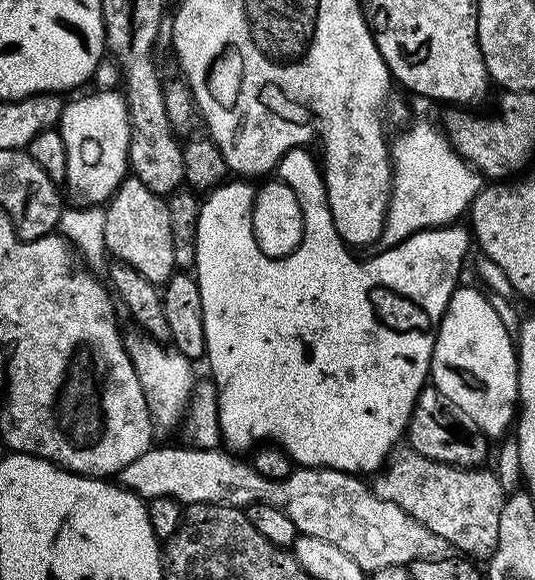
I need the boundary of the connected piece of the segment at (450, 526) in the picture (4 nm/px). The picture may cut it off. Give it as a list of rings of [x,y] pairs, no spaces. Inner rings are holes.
[[[413,450],[405,451],[399,451],[373,477],[374,493],[388,502],[396,502],[416,522],[428,526],[432,534],[440,534],[451,549],[475,561],[485,561],[498,548],[500,510],[504,510],[508,495],[504,486],[500,486],[500,478],[486,466],[458,468],[455,464],[424,458],[424,454]]]

